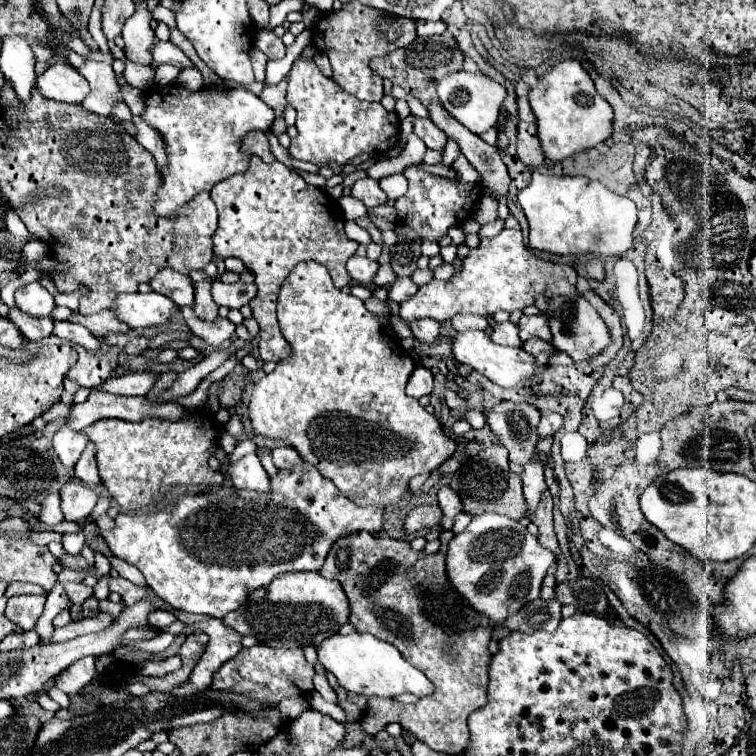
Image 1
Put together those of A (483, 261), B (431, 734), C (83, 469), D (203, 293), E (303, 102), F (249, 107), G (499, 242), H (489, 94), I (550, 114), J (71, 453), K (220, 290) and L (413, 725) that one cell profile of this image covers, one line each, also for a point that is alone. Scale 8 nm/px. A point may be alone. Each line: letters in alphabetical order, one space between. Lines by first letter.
A G
B L
C
D
E
F
H
I
J
K

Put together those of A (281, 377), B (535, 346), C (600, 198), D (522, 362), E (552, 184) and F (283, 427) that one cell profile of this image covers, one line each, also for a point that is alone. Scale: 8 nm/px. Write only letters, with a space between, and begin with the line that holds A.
A F
B
C E
D

